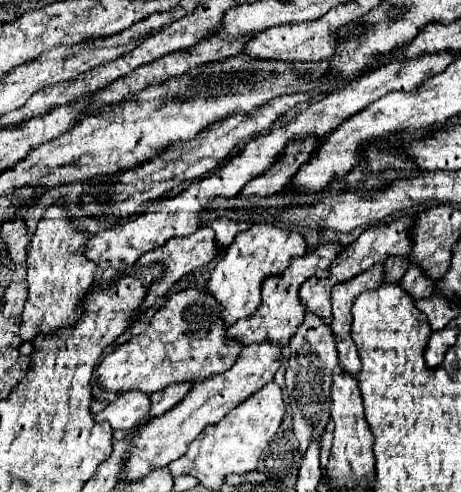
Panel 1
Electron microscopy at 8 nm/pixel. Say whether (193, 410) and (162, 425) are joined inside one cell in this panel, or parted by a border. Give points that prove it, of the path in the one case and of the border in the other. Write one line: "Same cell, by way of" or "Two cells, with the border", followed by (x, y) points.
Same cell, by way of (178, 419)

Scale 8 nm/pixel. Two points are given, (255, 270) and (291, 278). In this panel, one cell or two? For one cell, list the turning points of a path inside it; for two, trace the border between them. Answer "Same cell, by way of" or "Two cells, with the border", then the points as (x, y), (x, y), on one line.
Two cells, with the border (236, 321), (251, 316), (259, 307), (262, 300), (261, 286), (263, 280), (267, 279), (267, 276), (282, 274), (292, 257), (303, 256), (308, 251)

